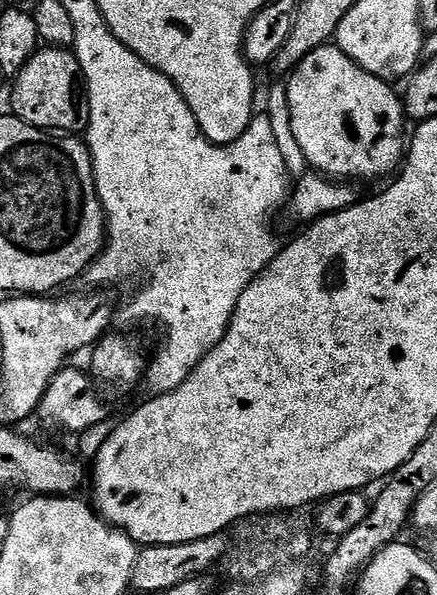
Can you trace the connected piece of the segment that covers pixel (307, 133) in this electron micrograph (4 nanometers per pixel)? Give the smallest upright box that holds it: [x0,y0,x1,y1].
[285,43,404,179]

